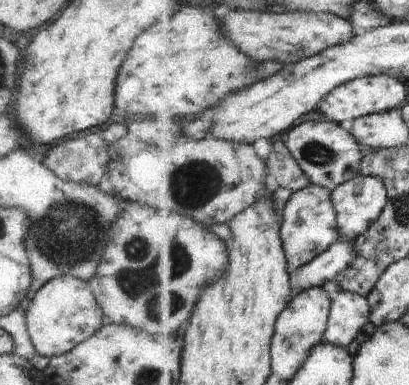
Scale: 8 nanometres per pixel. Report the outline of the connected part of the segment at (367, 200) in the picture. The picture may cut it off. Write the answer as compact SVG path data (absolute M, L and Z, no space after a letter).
M362 174L335 189L333 201L337 208L341 238L351 242L360 235L368 233L373 224L382 216L389 201L389 192L383 178Z

